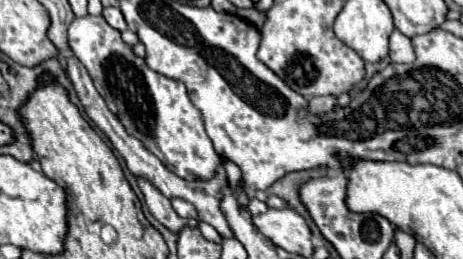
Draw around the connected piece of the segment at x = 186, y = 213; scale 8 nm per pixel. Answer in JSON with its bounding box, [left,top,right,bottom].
[170,199,197,219]

